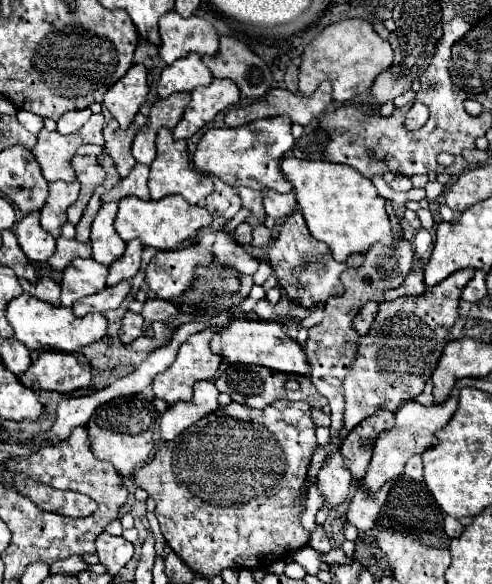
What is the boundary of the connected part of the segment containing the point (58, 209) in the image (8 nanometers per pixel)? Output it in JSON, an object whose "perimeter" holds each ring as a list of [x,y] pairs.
{"perimeter":[[[52,182],[50,184],[50,196],[42,208],[42,216],[40,216],[40,224],[46,232],[50,232],[54,238],[60,236],[62,226],[66,224],[66,210],[72,202],[76,202],[80,192],[80,182]]]}

